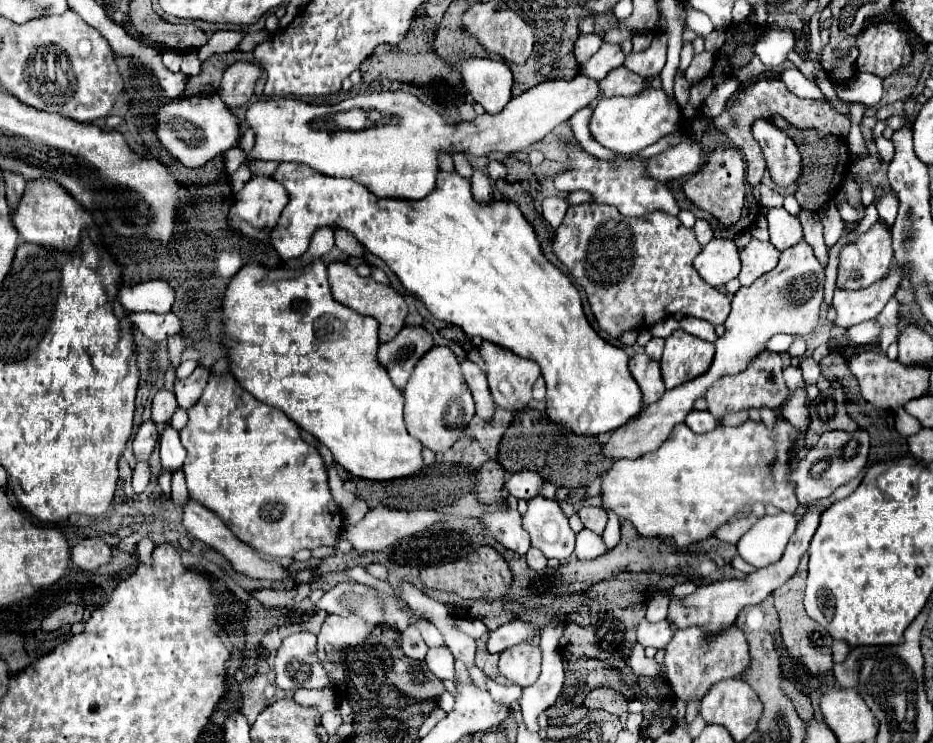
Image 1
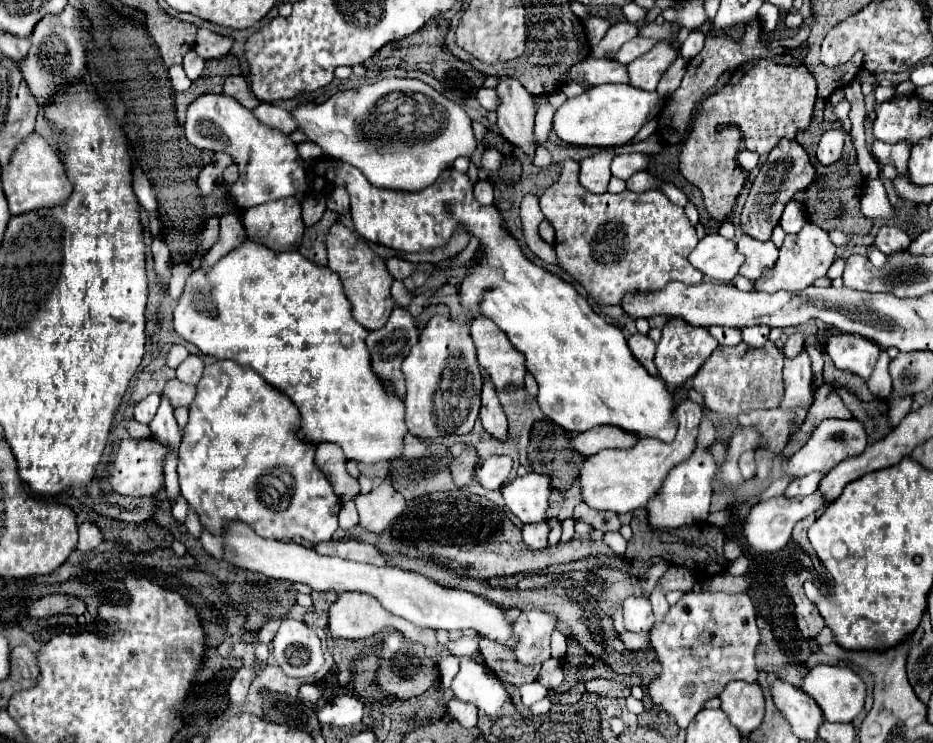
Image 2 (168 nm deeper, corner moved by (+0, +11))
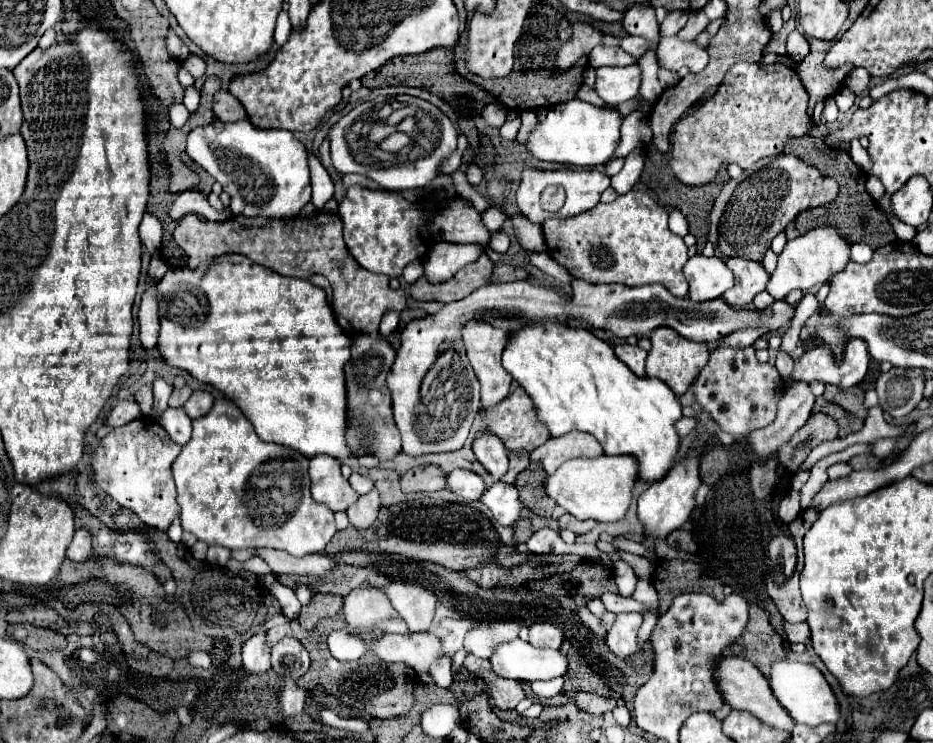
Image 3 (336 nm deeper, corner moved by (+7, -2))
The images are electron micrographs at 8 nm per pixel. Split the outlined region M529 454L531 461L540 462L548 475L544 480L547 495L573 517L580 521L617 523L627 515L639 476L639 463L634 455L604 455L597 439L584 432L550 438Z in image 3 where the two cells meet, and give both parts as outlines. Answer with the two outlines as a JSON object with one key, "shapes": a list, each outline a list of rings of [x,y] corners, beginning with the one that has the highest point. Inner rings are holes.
{"shapes":[[[[572,432],[561,438],[550,438],[529,454],[531,461],[540,462],[548,475],[572,459],[595,459],[604,452],[590,433]]],[[[602,455],[595,459],[572,459],[565,462],[544,480],[547,495],[567,513],[580,521],[592,520],[601,523],[617,523],[626,515],[633,489],[638,482],[639,463],[634,455]]]]}

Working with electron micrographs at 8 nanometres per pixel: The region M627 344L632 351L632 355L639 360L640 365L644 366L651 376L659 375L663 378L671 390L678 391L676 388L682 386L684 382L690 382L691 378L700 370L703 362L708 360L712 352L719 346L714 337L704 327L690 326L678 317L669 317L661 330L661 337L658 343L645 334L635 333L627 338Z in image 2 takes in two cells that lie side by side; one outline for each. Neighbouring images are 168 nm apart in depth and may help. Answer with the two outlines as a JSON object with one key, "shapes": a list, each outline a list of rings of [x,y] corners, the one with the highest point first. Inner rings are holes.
{"shapes":[[[[669,317],[661,330],[660,341],[658,341],[655,351],[654,365],[658,371],[659,378],[663,378],[671,390],[682,386],[684,382],[690,382],[691,378],[700,370],[703,362],[708,360],[712,352],[719,346],[714,337],[704,327],[690,326],[678,317]]],[[[635,333],[627,338],[627,344],[632,351],[632,355],[639,360],[651,376],[657,376],[658,371],[654,365],[655,351],[657,343],[645,334]]]]}

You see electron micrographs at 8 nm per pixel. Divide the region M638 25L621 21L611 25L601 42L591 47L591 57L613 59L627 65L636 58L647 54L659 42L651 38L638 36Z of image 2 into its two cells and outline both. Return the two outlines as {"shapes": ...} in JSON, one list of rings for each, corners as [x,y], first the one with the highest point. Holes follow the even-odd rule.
{"shapes":[[[[621,21],[611,25],[608,33],[605,33],[601,42],[591,47],[591,57],[603,58],[609,53],[615,53],[625,42],[629,42],[638,36],[638,25],[633,22]]],[[[637,36],[629,42],[625,42],[615,53],[609,53],[606,58],[627,65],[627,63],[633,62],[636,58],[647,54],[658,43],[656,39],[653,40],[651,38]]]]}

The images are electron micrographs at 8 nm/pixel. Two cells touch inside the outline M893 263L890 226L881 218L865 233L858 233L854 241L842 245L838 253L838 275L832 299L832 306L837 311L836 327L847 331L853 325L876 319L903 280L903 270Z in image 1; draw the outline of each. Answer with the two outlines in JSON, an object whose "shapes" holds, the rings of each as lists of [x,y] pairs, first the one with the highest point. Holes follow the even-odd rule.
{"shapes":[[[[880,218],[865,233],[858,233],[854,241],[842,245],[838,253],[838,275],[835,287],[842,290],[864,289],[883,279],[893,263],[893,239],[890,226]]],[[[892,265],[883,279],[879,279],[864,289],[842,290],[836,288],[832,299],[832,306],[837,311],[834,325],[847,331],[853,325],[876,319],[888,300],[895,295],[901,280],[903,280],[903,270]]]]}

